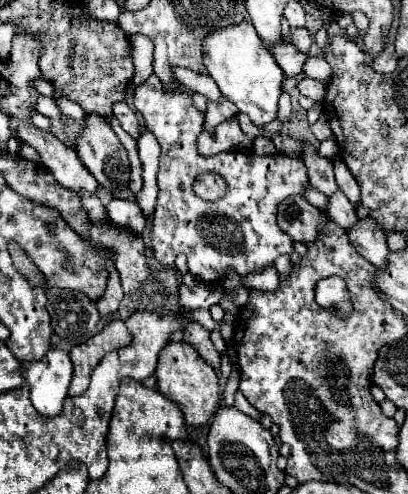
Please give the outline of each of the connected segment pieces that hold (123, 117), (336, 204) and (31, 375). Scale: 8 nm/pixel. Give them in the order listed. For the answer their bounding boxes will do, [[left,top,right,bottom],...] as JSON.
[[114,102,140,140],[324,192,358,230],[22,348,72,416]]

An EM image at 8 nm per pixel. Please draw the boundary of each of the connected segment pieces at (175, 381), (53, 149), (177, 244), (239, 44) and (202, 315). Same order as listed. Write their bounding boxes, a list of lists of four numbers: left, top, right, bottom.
[[156,342,222,426],[18,124,98,194],[134,74,310,284],[204,22,284,126],[186,310,218,332]]

